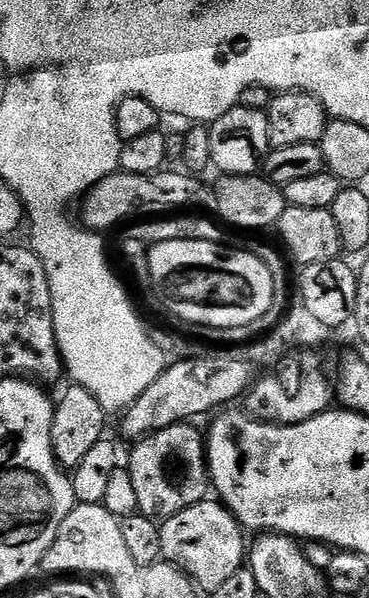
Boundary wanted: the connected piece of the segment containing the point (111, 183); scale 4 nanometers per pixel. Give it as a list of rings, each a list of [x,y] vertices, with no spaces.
[[[116,171],[111,173],[101,183],[94,185],[82,198],[83,217],[81,221],[86,228],[92,231],[104,231],[119,225],[122,221],[130,222],[134,213],[147,213],[143,215],[163,215],[168,211],[179,211],[182,205],[195,201],[199,197],[198,176],[190,172],[167,173],[160,171],[149,175],[133,175]]]

